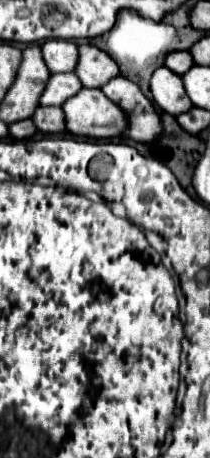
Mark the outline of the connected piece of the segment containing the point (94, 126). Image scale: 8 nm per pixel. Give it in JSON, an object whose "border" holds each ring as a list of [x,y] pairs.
{"border":[[[81,89],[61,105],[65,113],[65,129],[73,135],[107,139],[119,137],[125,127],[125,115],[101,89]]]}

